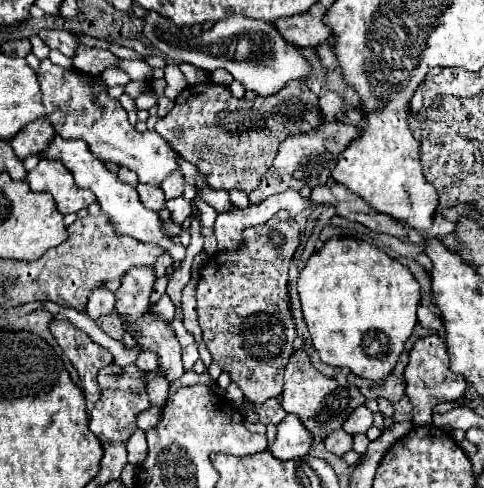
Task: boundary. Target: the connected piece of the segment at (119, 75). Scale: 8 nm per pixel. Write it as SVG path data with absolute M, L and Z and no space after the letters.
M119 68L104 70L101 73L101 78L103 78L107 88L111 88L111 86L125 86L129 82L129 76L123 70L119 70Z

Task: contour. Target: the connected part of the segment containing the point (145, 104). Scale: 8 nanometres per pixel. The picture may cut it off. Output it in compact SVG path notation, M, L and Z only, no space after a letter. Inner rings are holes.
M148 92L139 95L136 98L135 103L138 110L149 110L157 104L157 101L158 98L152 92Z

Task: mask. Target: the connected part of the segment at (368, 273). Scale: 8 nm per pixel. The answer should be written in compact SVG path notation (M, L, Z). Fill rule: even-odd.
M335 236L325 242L321 252L315 252L307 260L307 266L299 276L299 298L313 346L325 364L349 368L361 378L385 380L399 362L403 346L417 324L415 312L419 304L419 282L403 264L389 258L379 248L353 238Z

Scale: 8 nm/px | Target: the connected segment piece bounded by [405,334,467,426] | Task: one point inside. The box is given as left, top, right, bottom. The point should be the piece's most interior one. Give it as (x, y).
(429, 381)

